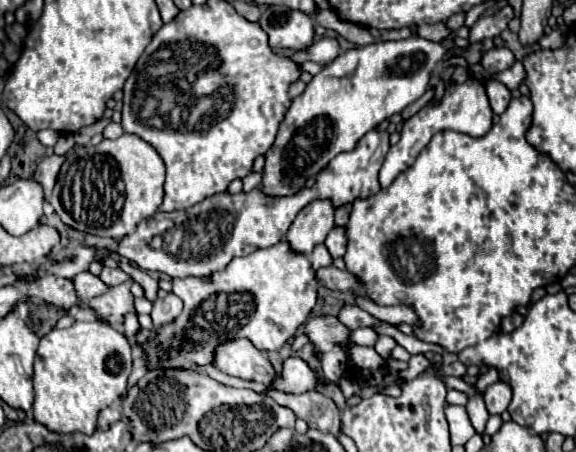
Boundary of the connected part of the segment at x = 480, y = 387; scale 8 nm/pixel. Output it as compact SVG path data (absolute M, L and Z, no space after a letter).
M491 368L486 373L480 375L475 383L475 388L481 394L483 394L488 386L497 382L498 379L498 371L496 369Z

